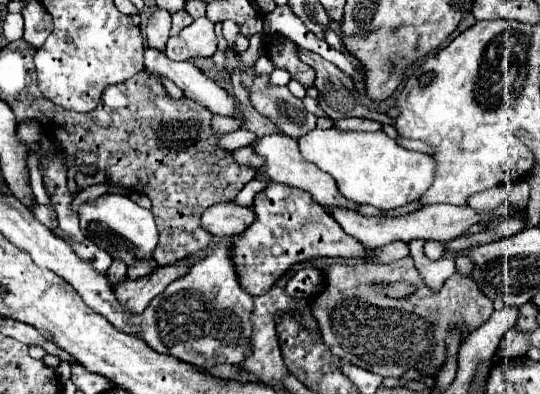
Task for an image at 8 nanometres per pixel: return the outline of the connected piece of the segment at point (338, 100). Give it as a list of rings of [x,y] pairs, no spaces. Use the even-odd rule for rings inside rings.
[[[300,49],[300,59],[304,59],[304,63],[308,63],[316,71],[316,89],[320,91],[318,103],[330,119],[364,117],[378,123],[390,123],[390,125],[394,123],[392,117],[380,115],[378,111],[372,111],[364,103],[360,103],[352,79],[344,75],[336,65],[306,49]]]

